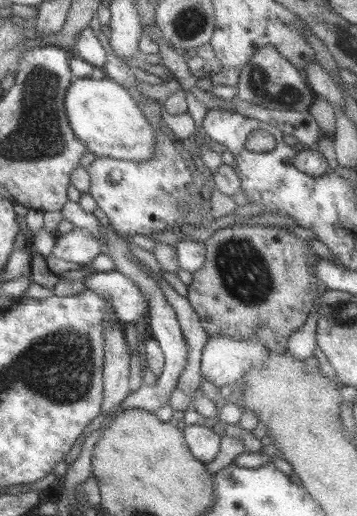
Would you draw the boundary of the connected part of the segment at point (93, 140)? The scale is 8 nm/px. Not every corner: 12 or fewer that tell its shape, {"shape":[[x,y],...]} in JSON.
{"shape":[[110,77],[70,82],[65,113],[95,157],[151,160],[155,133]]}

